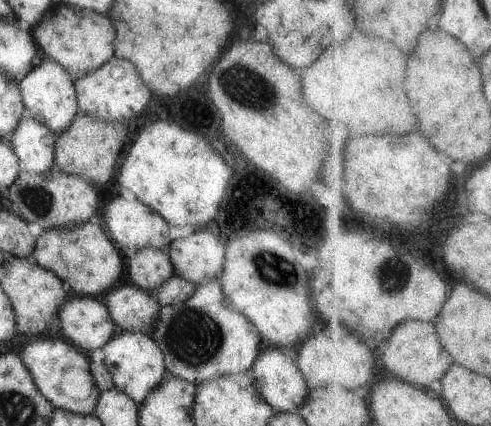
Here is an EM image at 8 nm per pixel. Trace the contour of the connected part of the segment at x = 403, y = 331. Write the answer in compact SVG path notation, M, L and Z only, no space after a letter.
M403 321L403 327L395 331L395 337L389 341L389 349L385 351L385 365L395 375L401 379L407 379L409 383L419 387L430 389L435 381L442 381L451 369L451 365L456 363L451 352L443 345L442 338L434 322L425 321Z

